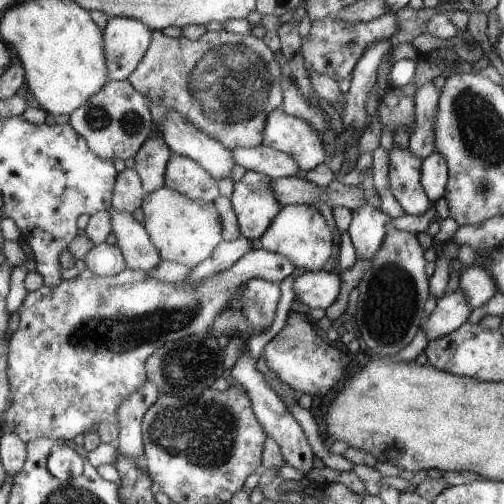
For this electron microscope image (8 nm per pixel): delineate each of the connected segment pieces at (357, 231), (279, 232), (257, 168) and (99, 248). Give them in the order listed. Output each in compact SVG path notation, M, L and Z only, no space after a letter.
M360 203L351 212L351 224L347 234L358 259L370 259L378 253L387 236L389 222L389 216L383 214L380 208L365 203Z
M287 205L274 218L272 225L260 238L260 244L265 250L284 256L296 268L303 271L316 271L322 268L332 252L332 230L328 228L324 216L314 205Z
M237 147L231 151L233 162L246 171L258 172L264 177L278 179L296 177L299 165L287 154L271 147Z
M101 243L94 246L84 258L86 267L98 275L111 276L127 269L124 254L118 246Z

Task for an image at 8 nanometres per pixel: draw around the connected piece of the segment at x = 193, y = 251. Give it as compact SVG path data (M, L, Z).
M164 186L150 193L141 204L145 219L143 228L164 261L194 268L223 240L220 214L213 202L192 199Z

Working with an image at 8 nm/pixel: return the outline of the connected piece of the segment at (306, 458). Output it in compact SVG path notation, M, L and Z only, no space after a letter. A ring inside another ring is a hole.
M249 350L240 358L233 366L231 375L235 378L236 383L247 390L249 398L253 403L255 415L258 416L259 422L266 428L266 434L278 444L282 457L285 462L296 470L300 470L306 475L311 475L314 468L314 452L308 444L306 434L300 427L300 424L293 418L292 414L287 410L284 401L266 382L264 376L255 368L256 360L250 358Z

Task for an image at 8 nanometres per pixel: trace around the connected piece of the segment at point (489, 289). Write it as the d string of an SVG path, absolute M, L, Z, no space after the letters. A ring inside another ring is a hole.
M472 266L462 272L460 289L466 294L473 310L486 305L486 302L499 292L492 274L482 266Z

